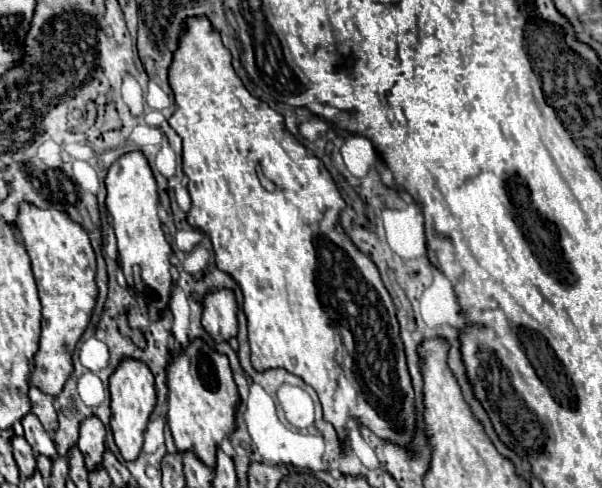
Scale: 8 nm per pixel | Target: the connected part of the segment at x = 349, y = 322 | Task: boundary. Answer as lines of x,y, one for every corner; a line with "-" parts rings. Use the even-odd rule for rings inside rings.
188,16
184,20
184,28
180,32
178,38
178,48
172,56
172,64
168,70
168,82
170,88
174,90
174,98
176,98
176,110
170,116
168,124
176,130
176,134
182,138
184,142
184,174
188,179
188,192
192,198
192,208
188,210
186,218
188,224
192,228
202,230
204,234
210,236
212,246
214,246
214,254
216,254
216,266
224,272
228,272
242,288
244,294
244,314
248,318
248,338
250,338
250,348
252,348
252,366
256,370
268,370
268,368
286,368
288,372
300,376
306,384
310,384
320,402
322,402
322,410
324,410
324,420
328,420
340,438
344,438
348,432
344,428
348,416
354,416
362,422
368,422
368,426
372,426
374,434
380,434
380,438
388,438
390,442
400,442
400,446
406,446
414,434
414,422
416,422
416,410
414,410
414,390
408,378
408,370
406,370
406,358
404,358
404,346
400,342
398,336
398,322
396,322
396,310
392,306
392,298
386,292
380,274
376,270
376,266
372,266
370,258
364,258
364,254
348,240
348,236
340,230
338,226
338,214
342,212
342,208
346,206
330,172
324,168
324,164
314,156
308,156
308,150
304,144
300,144
286,128
284,128
284,118
282,114
278,114
276,110
272,110
268,104
264,104
262,100
258,100
256,96
252,96
246,86
242,84
242,80
234,74
232,70
232,56
230,52
222,46
220,34
214,30
214,26
210,24
210,20
206,16
-
260,162
262,166
262,174
276,186
272,192
268,192
266,188
262,188
258,172
256,172
256,164

